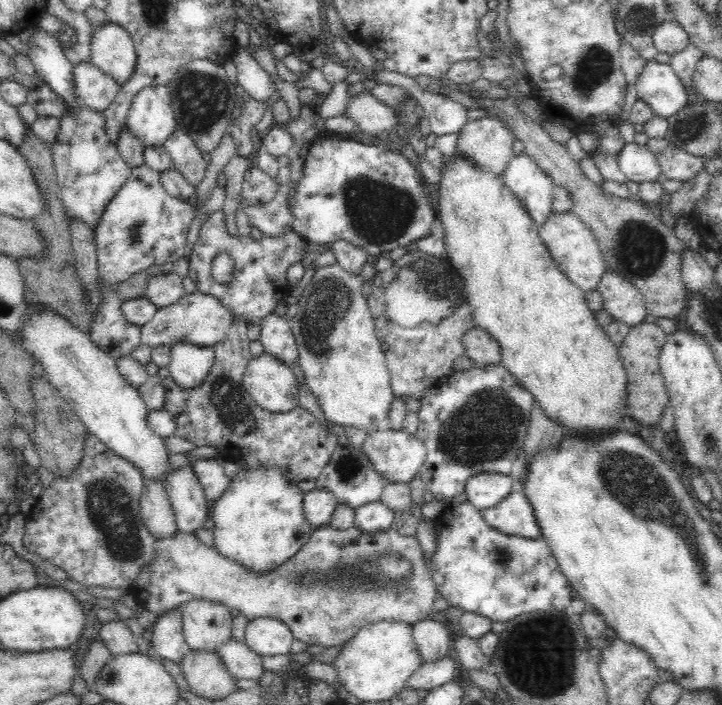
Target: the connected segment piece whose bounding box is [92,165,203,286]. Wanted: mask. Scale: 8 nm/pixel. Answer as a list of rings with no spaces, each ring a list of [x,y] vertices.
[[[145,165],[132,168],[130,179],[110,200],[100,222],[92,227],[99,276],[114,286],[128,280],[135,272],[150,268],[152,264],[160,267],[164,262],[174,263],[184,257],[189,252],[188,231],[202,207],[202,200],[190,204],[166,193],[158,171]]]

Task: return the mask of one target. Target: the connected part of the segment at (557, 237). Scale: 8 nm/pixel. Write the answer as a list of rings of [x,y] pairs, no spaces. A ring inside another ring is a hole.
[[[550,212],[546,222],[539,226],[539,238],[562,272],[584,292],[597,289],[598,281],[607,269],[597,239],[576,213]]]

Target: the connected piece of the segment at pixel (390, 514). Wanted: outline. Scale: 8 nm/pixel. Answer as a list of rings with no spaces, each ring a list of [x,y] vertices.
[[[380,501],[358,506],[354,514],[355,526],[364,532],[386,532],[394,522],[394,511]]]

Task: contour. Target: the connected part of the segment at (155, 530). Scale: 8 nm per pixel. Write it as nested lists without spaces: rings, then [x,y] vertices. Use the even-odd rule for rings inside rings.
[[[148,480],[140,498],[141,515],[148,532],[155,538],[170,538],[179,532],[169,496],[162,480]]]

